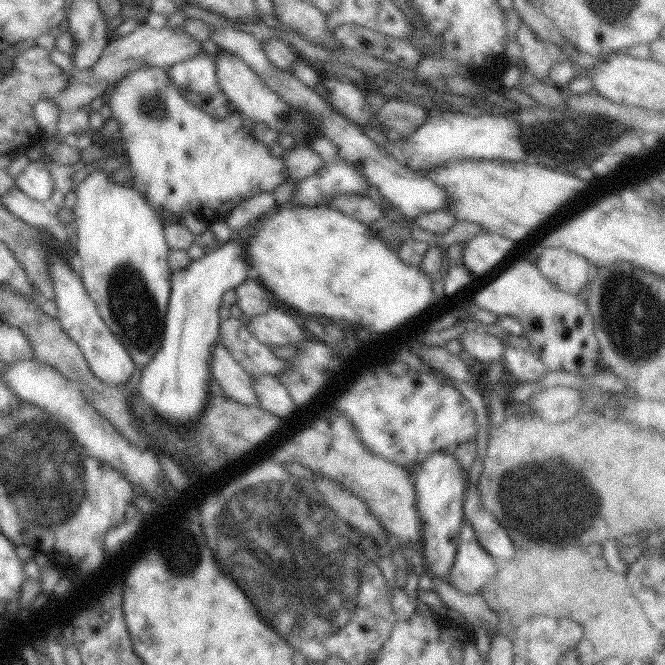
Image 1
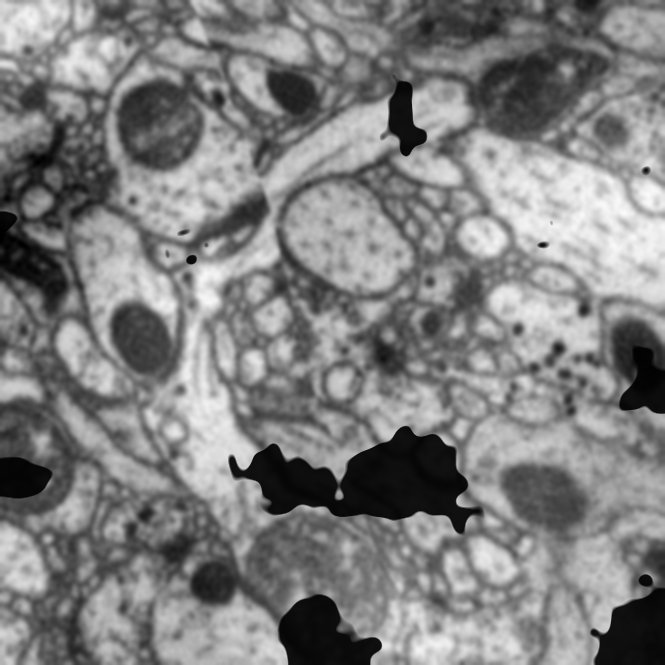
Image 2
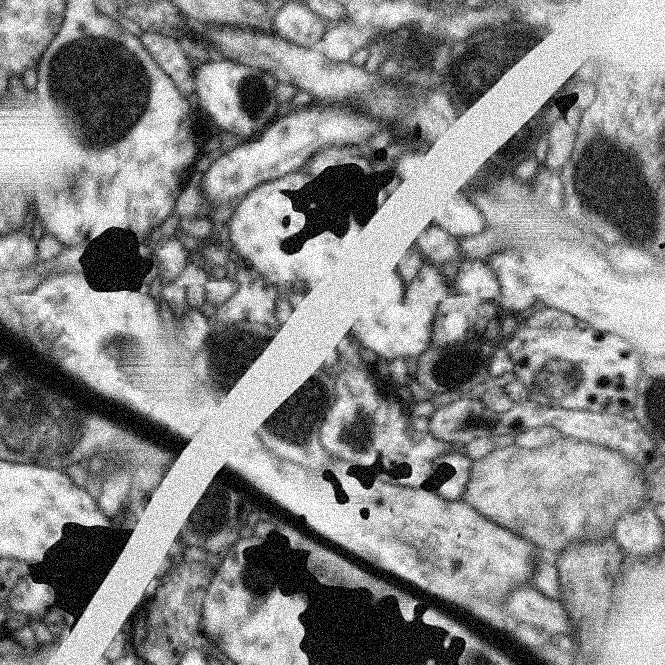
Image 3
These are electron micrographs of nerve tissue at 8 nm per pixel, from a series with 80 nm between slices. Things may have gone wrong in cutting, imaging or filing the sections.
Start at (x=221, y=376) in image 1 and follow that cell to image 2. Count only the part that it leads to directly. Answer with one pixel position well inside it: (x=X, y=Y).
(x=226, y=349)

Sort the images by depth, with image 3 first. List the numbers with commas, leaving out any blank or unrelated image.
3, 2, 1

